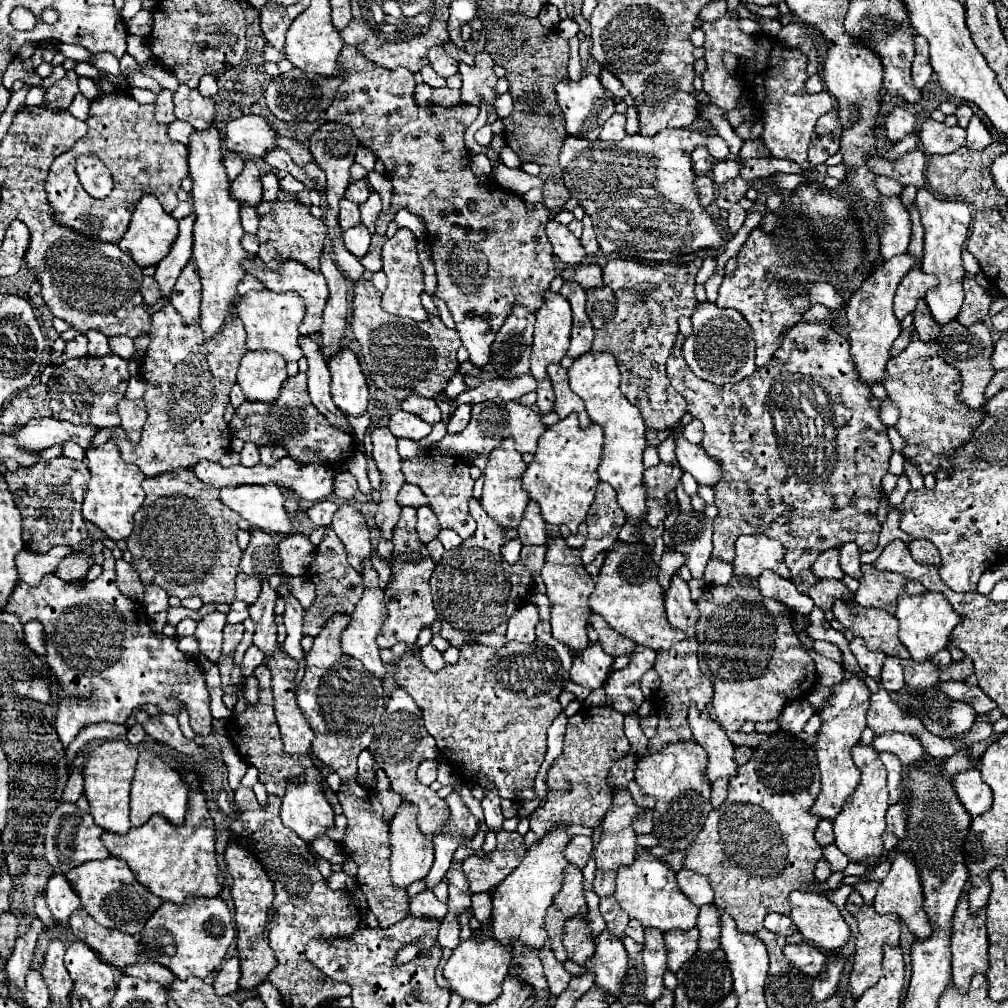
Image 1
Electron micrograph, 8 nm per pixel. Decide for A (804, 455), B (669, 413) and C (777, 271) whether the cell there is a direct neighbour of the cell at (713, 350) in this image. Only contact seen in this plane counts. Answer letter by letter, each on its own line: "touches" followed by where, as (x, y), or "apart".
A: touches (704, 379)
B: touches (693, 308)
C: touches (747, 323)

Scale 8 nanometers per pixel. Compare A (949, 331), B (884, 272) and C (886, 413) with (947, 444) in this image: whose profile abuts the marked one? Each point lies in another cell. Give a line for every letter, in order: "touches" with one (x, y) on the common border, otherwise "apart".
A: touches (960, 376)
B: touches (884, 369)
C: touches (897, 407)

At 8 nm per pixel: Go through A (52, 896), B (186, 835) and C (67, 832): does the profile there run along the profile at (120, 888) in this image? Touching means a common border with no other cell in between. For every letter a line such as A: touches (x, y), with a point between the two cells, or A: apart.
A: touches (73, 889)
B: touches (137, 878)
C: touches (87, 861)

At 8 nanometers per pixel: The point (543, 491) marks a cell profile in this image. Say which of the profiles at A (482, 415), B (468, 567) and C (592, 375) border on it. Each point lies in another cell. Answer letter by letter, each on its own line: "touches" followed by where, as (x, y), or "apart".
A: touches (537, 440)
B: apart
C: touches (601, 447)

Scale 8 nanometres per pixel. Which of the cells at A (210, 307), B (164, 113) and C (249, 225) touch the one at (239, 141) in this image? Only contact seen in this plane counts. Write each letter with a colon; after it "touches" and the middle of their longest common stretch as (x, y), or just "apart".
A: touches (223, 143)
B: apart
C: apart

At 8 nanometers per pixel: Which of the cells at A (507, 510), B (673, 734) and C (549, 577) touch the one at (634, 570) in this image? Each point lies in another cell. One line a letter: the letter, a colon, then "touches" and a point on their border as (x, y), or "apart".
A: apart
B: touches (672, 645)
C: touches (590, 595)

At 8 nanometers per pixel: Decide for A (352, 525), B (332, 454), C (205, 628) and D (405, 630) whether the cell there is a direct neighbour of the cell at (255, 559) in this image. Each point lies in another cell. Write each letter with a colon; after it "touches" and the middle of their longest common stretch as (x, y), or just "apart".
A: apart
B: apart
C: apart
D: apart

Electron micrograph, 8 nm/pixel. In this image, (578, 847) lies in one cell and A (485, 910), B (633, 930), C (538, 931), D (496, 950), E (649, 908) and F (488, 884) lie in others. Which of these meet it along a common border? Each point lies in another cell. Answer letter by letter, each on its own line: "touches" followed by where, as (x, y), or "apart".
A: apart
B: apart
C: touches (564, 851)
D: apart
E: apart
F: apart

